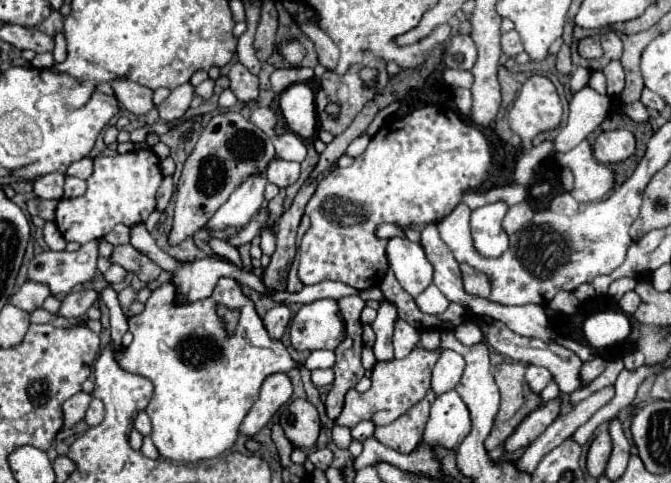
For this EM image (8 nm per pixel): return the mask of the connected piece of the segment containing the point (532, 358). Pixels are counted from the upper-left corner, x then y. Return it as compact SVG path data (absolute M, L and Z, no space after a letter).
M479 317L475 319L483 331L483 337L485 337L485 343L491 345L497 353L513 359L513 361L523 361L523 363L529 363L529 365L539 365L539 367L545 367L551 371L555 383L559 385L561 393L571 393L575 389L581 389L581 379L579 379L579 369L581 369L581 359L557 345L557 343L543 343L539 339L529 339L529 337L521 337L517 333L513 333L509 327L505 327L505 323L497 323L495 319L489 319L489 317Z

